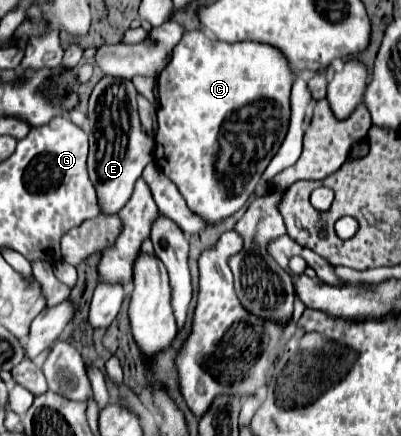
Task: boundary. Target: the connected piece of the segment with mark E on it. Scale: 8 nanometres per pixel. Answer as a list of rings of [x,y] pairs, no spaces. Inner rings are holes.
[[[105,76],[89,96],[89,178],[97,190],[101,214],[117,214],[133,194],[133,186],[147,162],[153,160],[155,140],[141,128],[137,114],[137,90],[131,80]]]

